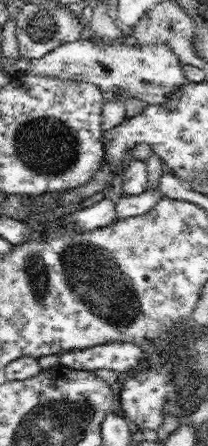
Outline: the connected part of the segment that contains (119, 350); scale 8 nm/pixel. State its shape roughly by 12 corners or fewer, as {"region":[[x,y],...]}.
{"region":[[126,341],[62,351],[61,368],[126,372],[146,355]]}

